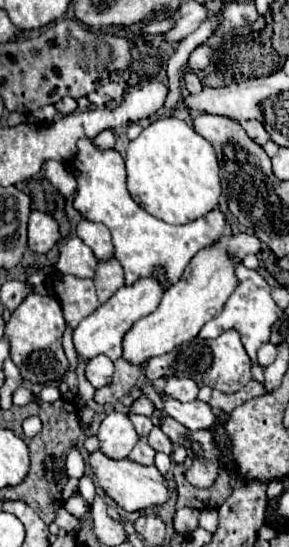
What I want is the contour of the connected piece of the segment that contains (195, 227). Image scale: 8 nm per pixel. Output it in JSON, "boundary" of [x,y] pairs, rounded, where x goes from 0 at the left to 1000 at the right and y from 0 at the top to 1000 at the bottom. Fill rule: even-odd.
{"boundary":[[[315,252],[266,260],[266,285],[246,293],[246,311],[266,325],[253,380],[315,406],[363,410],[391,428],[398,468],[433,490],[433,519],[460,519],[481,508],[536,501],[536,486],[571,486],[578,501],[557,505],[571,527],[612,516],[654,483],[654,475],[696,457],[751,442],[765,431],[799,428],[792,406],[758,380],[716,388],[675,406],[599,413],[509,391],[439,351],[433,340],[433,293],[405,274],[343,274]]]}

